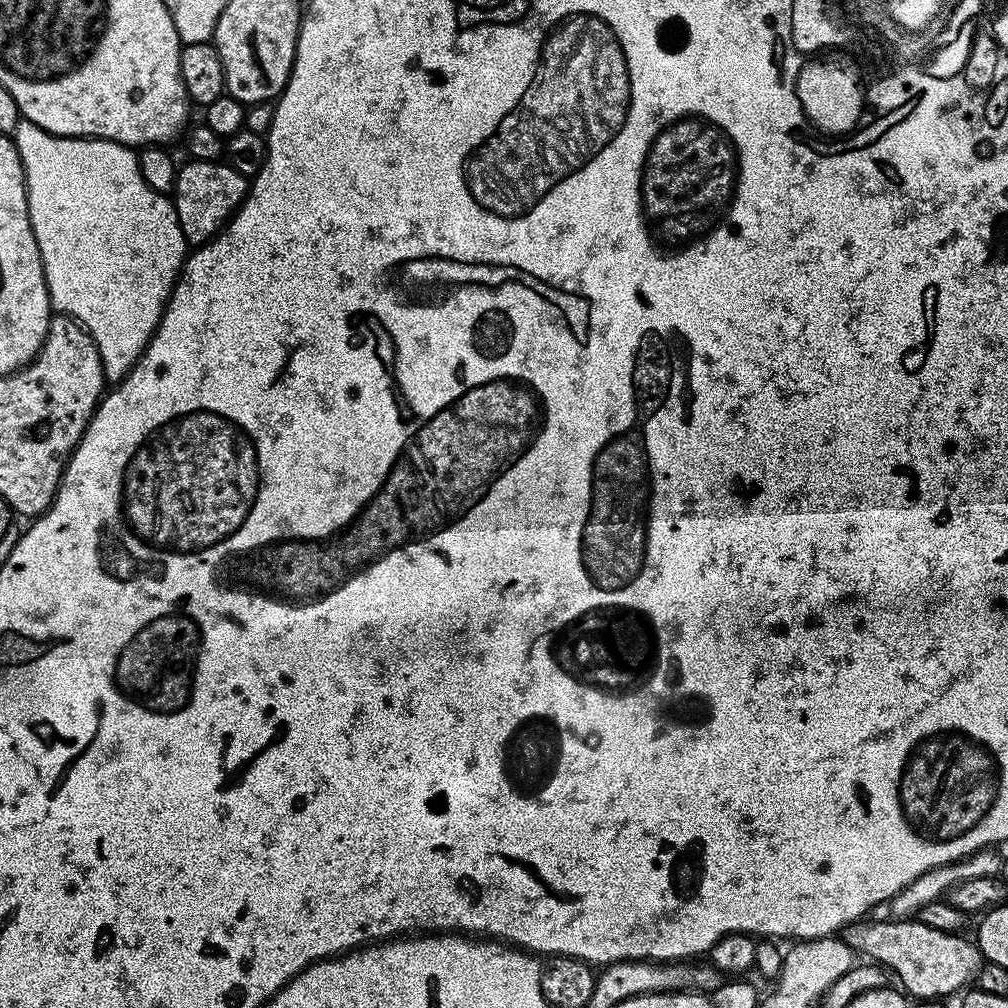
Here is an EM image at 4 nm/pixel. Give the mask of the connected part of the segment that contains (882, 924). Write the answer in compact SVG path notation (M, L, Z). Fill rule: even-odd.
M923 919L876 920L873 924L864 923L868 922L857 922L843 929L843 941L856 954L883 966L891 975L893 972L900 979L899 987L909 997L914 998L914 996L917 996L920 1000L936 1000L939 996L952 996L956 991L959 993L961 990L967 989L975 981L977 972L979 972L982 965L980 950L971 939L963 940L963 935L938 930Z

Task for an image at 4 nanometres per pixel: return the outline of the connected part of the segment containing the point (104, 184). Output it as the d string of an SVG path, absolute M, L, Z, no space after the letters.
M27 122L17 124L14 143L24 168L28 217L44 263L53 309L84 325L98 346L105 381L119 382L140 361L140 355L160 325L172 288L180 278L180 270L190 251L178 222L176 205L142 178L140 157L127 144L51 136Z

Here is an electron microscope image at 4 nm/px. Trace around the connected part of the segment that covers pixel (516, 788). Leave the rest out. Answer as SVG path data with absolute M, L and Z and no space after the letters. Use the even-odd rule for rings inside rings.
M532 712L532 716L516 720L512 732L508 732L504 744L500 744L500 768L504 771L504 780L520 800L540 800L540 796L552 788L552 780L560 773L563 760L564 728L560 728L553 716L541 712Z

